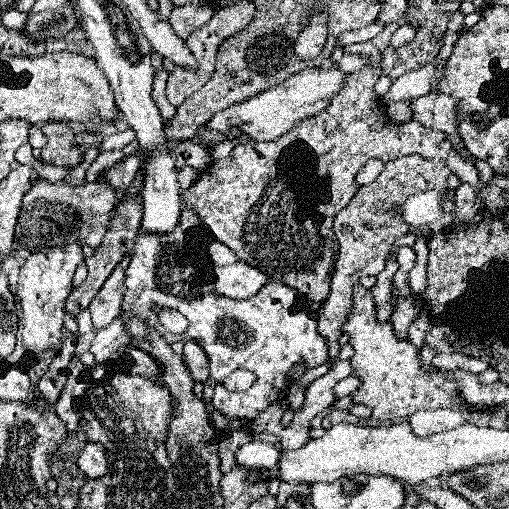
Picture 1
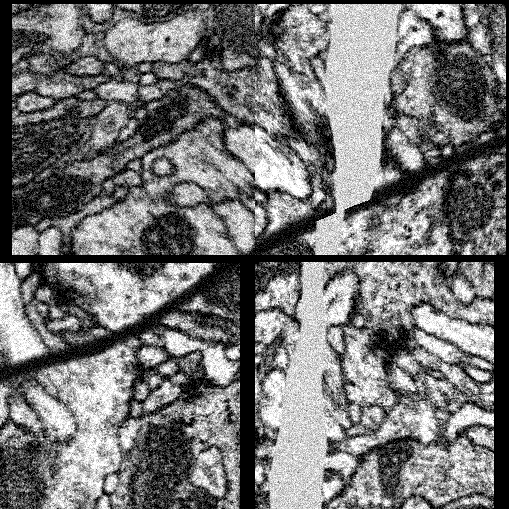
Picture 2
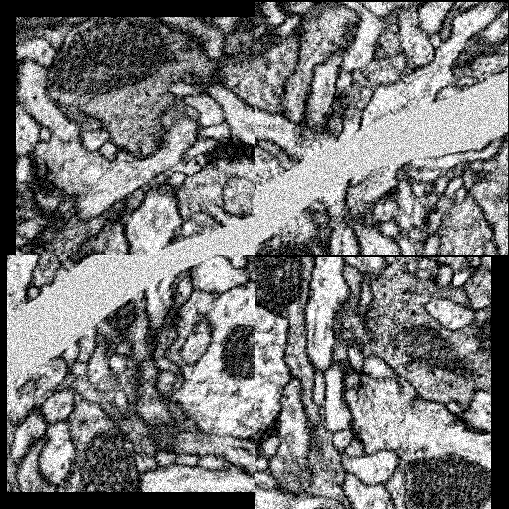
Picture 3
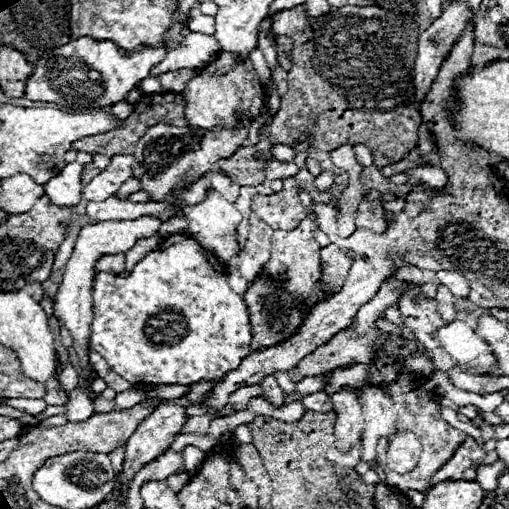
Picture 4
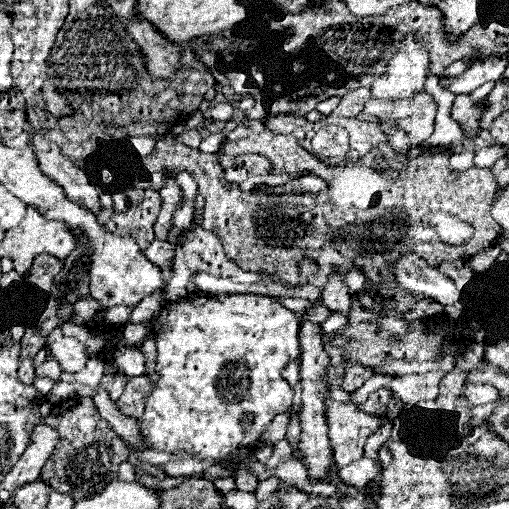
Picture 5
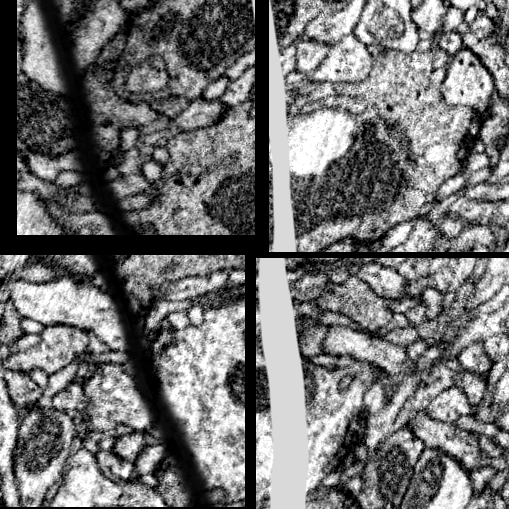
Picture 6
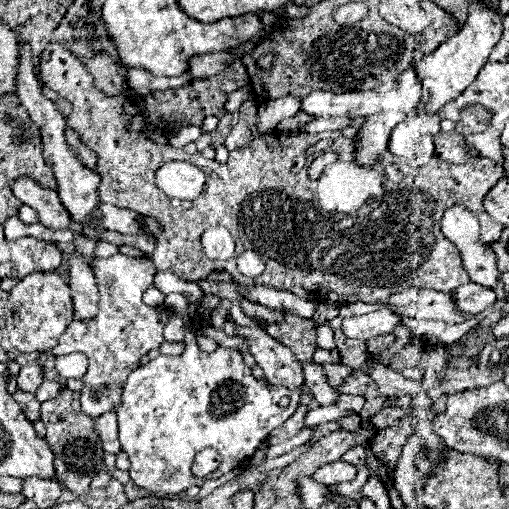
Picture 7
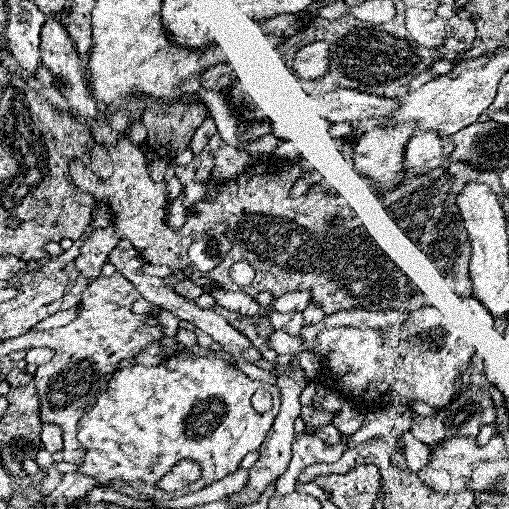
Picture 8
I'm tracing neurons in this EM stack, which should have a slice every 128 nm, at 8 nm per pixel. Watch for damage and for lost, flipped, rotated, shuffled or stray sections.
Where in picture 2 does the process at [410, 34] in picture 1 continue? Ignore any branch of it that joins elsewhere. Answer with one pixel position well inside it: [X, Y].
[450, 355]

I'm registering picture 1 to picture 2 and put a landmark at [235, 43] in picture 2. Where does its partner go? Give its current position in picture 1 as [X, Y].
[70, 235]

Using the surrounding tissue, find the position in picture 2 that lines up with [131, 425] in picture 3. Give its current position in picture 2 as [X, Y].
[77, 156]

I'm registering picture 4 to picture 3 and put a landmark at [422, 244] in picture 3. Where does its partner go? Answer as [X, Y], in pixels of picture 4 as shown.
[386, 416]

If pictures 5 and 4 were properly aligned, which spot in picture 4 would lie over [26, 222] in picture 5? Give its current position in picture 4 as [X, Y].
[192, 75]

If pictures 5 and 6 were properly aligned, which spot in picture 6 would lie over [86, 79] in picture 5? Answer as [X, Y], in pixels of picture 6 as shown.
[60, 142]

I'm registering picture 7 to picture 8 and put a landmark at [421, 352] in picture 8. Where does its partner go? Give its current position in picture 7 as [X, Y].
[441, 323]

